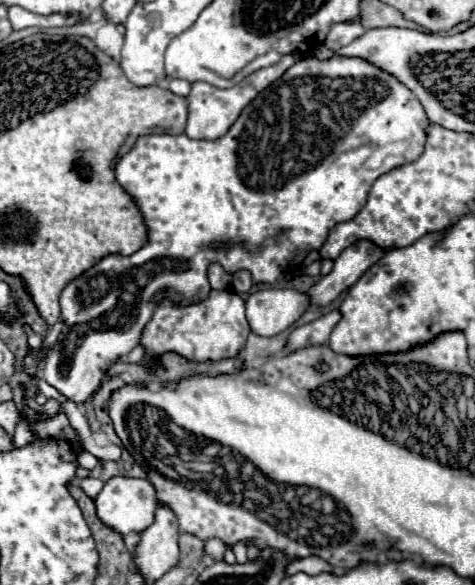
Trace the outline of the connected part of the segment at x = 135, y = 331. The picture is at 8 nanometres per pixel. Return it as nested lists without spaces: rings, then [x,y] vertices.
[[[303,58],[295,62],[279,80],[275,80],[271,86],[267,86],[233,122],[229,132],[217,140],[193,140],[187,134],[145,134],[139,136],[133,148],[123,154],[117,164],[115,164],[115,178],[121,184],[121,188],[133,198],[143,224],[147,226],[147,244],[141,246],[135,254],[123,256],[123,254],[109,254],[103,260],[99,260],[93,268],[77,276],[73,282],[69,282],[63,292],[61,292],[61,320],[63,320],[63,330],[59,334],[59,342],[49,350],[47,362],[43,368],[43,378],[55,386],[59,392],[63,392],[67,398],[73,402],[85,402],[101,384],[101,378],[105,372],[111,368],[109,364],[117,362],[121,356],[127,356],[141,340],[143,328],[147,326],[147,306],[153,302],[157,296],[163,296],[165,292],[179,294],[185,300],[191,302],[201,302],[209,296],[211,286],[207,278],[207,270],[211,264],[221,264],[227,274],[235,274],[239,270],[249,270],[253,276],[253,284],[275,284],[285,272],[297,268],[303,258],[311,250],[319,250],[321,244],[325,242],[329,230],[335,224],[353,220],[359,210],[367,202],[367,194],[373,186],[373,182],[387,174],[389,170],[415,162],[423,154],[425,146],[425,128],[429,126],[429,120],[425,116],[425,110],[421,108],[421,102],[409,88],[405,88],[397,78],[389,76],[387,72],[381,72],[379,68],[373,68],[373,64],[357,58],[333,58],[333,60],[317,60],[317,58]]]

